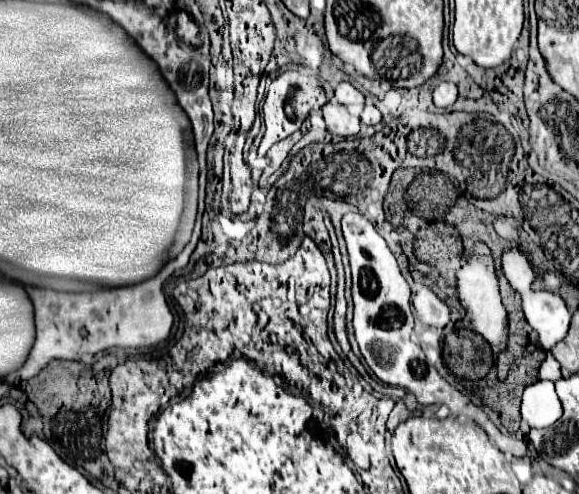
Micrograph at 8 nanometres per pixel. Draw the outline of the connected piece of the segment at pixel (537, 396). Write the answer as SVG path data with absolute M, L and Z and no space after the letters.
M539 380L539 382L535 382L535 384L531 384L531 386L525 388L523 402L521 402L521 416L523 416L523 420L531 428L549 428L549 426L553 426L561 418L561 412L563 412L563 408L561 408L561 402L557 400L553 382Z

